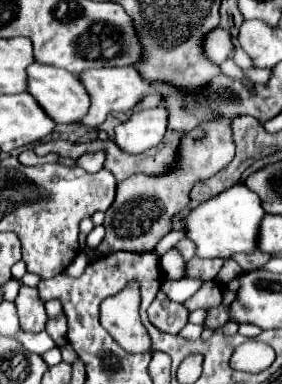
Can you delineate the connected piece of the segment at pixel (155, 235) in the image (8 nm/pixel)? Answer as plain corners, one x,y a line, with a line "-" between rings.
211,119
209,123
201,123
201,129
205,131
205,135
201,139
193,139
189,135
185,135
181,139
181,149
177,149
177,159
173,163
173,167
161,175
131,175
125,181
117,183
117,195
113,205
105,211
105,239
101,241
101,245
95,249
95,257
101,255
109,255
115,251
145,251
145,249
153,249
169,231
171,231
171,223
173,217
179,215
187,205
189,205
189,191
197,181
209,179
213,177
217,171
221,171
235,155
235,141
233,141
233,133
231,133
231,119

